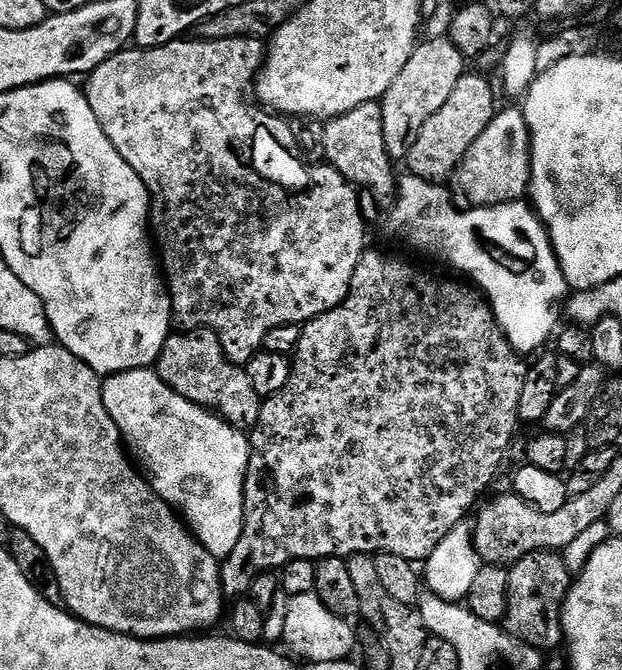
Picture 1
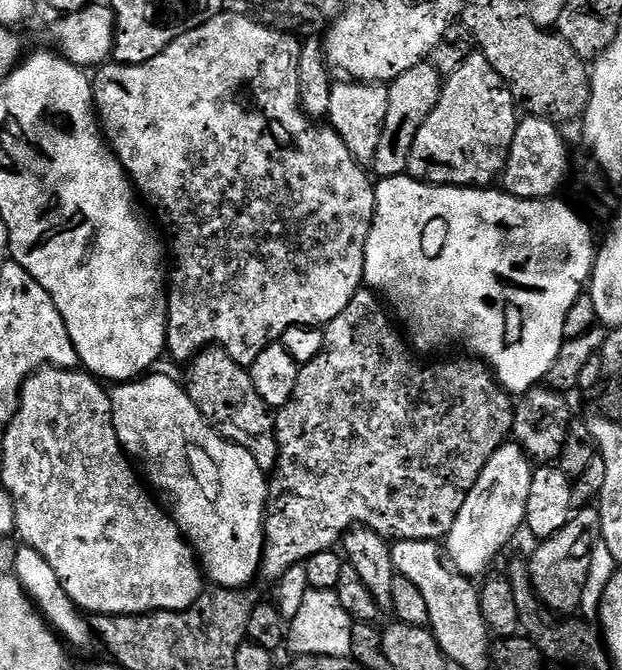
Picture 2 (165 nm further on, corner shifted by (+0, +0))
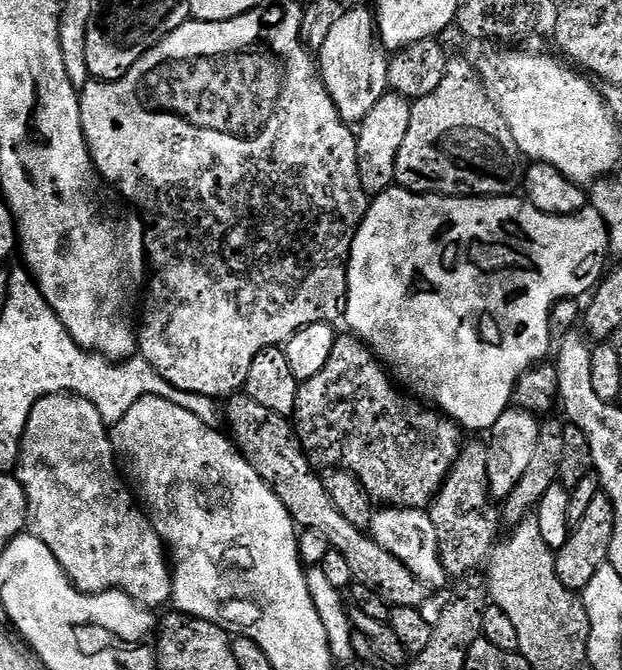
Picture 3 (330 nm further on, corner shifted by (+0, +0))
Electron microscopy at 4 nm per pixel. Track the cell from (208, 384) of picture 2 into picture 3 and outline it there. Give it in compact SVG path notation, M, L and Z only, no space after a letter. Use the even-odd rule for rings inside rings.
M233 394L227 397L226 404L228 409L225 412L223 409L222 416L228 419L227 431L237 452L246 458L246 462L250 462L250 466L254 466L258 478L262 478L262 482L274 490L282 506L286 506L292 516L297 529L315 532L325 540L331 551L343 554L350 566L353 581L378 594L378 598L382 598L392 608L420 608L423 600L430 595L428 585L410 574L408 567L398 562L394 554L378 546L378 542L366 534L365 529L354 526L342 518L342 514L338 514L334 502L330 502L330 494L326 494L323 479L318 472L316 476L317 469L313 461L300 445L293 421L266 410L266 406L258 406L258 402L246 394Z

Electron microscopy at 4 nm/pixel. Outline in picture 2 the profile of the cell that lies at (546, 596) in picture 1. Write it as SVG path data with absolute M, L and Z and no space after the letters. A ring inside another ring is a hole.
M587 506L579 509L569 520L566 526L562 526L562 530L558 530L558 534L554 534L550 538L539 541L532 552L532 557L526 560L526 571L528 574L528 582L532 585L533 592L536 593L537 601L541 605L544 604L552 612L561 612L559 615L564 618L571 617L572 612L584 600L584 583L588 577L588 565L590 557L593 555L594 547L592 543L597 543L600 535L600 513L595 507Z

